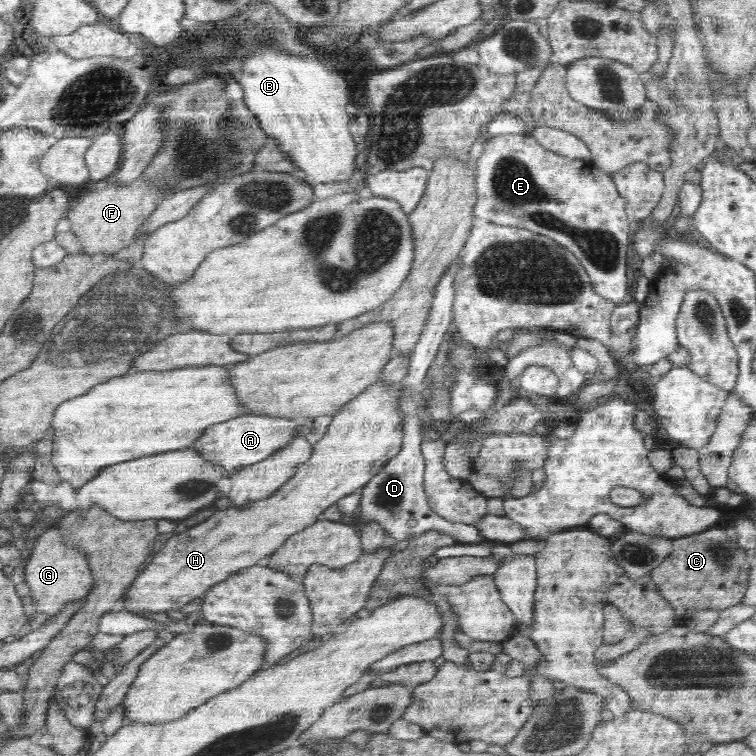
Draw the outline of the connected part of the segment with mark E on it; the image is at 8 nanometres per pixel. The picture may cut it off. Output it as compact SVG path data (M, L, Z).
M530 134L494 136L484 144L476 162L478 198L473 206L476 218L486 218L492 224L524 228L556 240L582 262L596 293L616 304L631 298L628 293L626 256L632 246L633 224L625 213L627 202L620 196L613 176L596 167L590 159L572 159L546 150Z

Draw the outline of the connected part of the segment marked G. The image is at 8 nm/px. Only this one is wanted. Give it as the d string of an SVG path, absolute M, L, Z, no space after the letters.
M55 525L41 533L34 543L34 548L25 565L25 582L30 587L29 595L36 613L58 617L61 611L84 599L92 587L91 569L88 568L87 556L77 548L65 546L65 540Z

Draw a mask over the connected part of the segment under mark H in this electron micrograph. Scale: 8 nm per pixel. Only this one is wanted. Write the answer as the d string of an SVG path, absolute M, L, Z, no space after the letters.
M378 380L364 392L352 398L341 407L337 415L333 415L326 434L313 446L310 458L299 464L294 474L268 498L246 503L243 507L232 505L219 510L206 522L184 530L182 534L171 536L164 547L157 552L152 561L131 582L119 606L132 615L142 617L144 614L166 613L168 610L187 609L201 595L208 593L219 582L227 580L234 573L248 567L263 563L266 556L274 554L289 536L312 526L318 516L328 507L356 489L362 488L383 466L387 460L399 453L403 439L401 414L399 414L399 390L401 383L394 386L386 385Z

